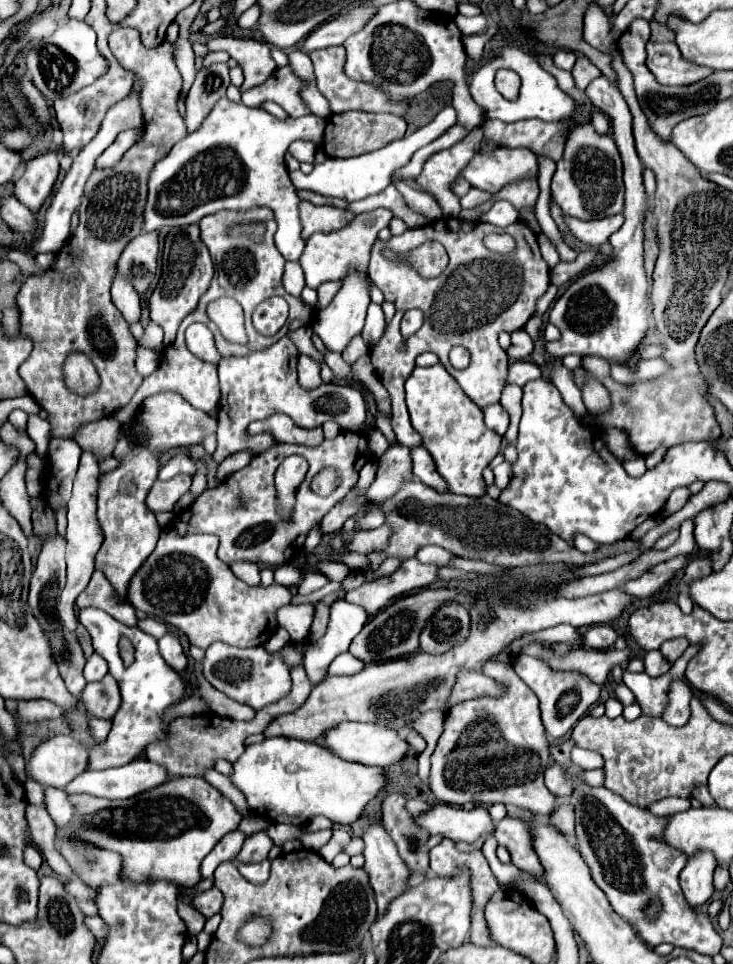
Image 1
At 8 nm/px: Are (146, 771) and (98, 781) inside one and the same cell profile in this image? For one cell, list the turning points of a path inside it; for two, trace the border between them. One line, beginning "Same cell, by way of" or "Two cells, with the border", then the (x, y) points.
Same cell, by way of (123, 774)

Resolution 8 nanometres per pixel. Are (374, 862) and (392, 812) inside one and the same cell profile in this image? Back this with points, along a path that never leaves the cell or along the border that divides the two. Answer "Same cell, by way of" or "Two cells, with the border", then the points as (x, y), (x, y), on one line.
Two cells, with the border (381, 821), (385, 830), (397, 845), (401, 858), (407, 863), (412, 873)

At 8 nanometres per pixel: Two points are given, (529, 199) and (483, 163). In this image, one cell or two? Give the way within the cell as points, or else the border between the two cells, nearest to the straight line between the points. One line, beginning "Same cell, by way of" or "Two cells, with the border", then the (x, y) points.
Two cells, with the border (494, 193), (500, 192), (503, 188), (508, 187), (509, 184), (514, 184), (528, 179), (536, 179)

